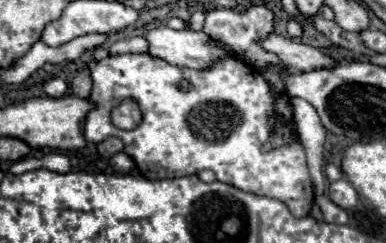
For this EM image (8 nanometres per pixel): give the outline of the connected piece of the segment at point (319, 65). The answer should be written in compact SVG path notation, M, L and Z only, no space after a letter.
M278 33L268 35L268 39L262 41L264 49L276 53L288 67L300 71L300 73L310 73L318 69L332 69L336 67L336 59L322 53L320 49L308 47L300 41L294 39L284 39Z

